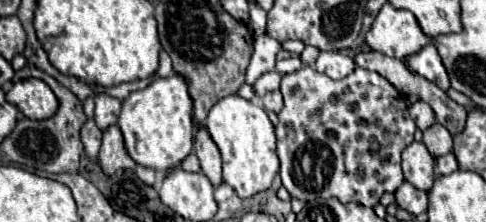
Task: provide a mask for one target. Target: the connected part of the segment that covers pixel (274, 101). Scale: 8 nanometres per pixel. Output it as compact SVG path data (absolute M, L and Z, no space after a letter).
M270 91L270 93L266 93L266 95L262 97L262 105L264 105L266 111L278 113L280 107L282 107L282 95L280 95L280 91Z

